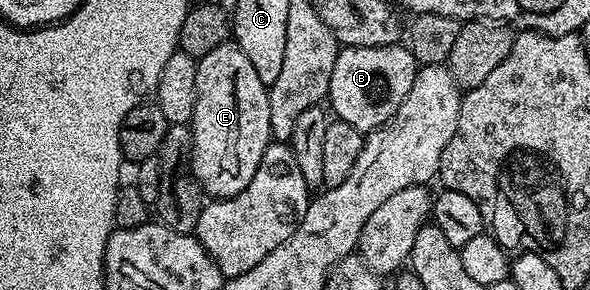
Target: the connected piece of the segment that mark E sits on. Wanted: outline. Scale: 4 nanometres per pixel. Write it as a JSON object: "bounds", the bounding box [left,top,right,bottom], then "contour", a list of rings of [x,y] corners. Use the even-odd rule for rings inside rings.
{"bounds":[191,42,273,200],"contour":[[[226,42],[215,46],[211,54],[197,60],[195,74],[195,110],[191,121],[193,133],[193,151],[191,153],[191,176],[201,186],[206,197],[226,200],[229,196],[239,194],[255,178],[261,159],[269,149],[273,131],[271,130],[271,110],[269,109],[269,89],[259,82],[255,66],[243,54],[236,42]]]}

